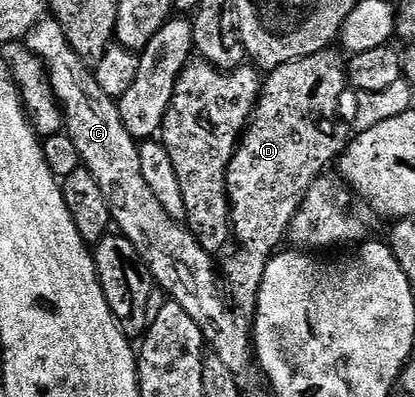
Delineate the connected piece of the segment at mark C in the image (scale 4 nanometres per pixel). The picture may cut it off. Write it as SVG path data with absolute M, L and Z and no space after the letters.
M52 17L45 18L28 34L38 37L38 33L42 33L42 41L38 41L35 54L42 59L54 94L63 106L65 132L74 142L76 151L80 152L83 168L96 179L103 192L111 222L144 259L155 284L184 308L200 327L203 342L209 350L223 360L235 377L245 379L254 368L252 339L247 328L245 331L239 325L224 303L213 254L205 251L181 222L172 220L152 189L147 187L141 170L139 144L126 129L117 100L100 87L89 64L72 50L58 21Z

